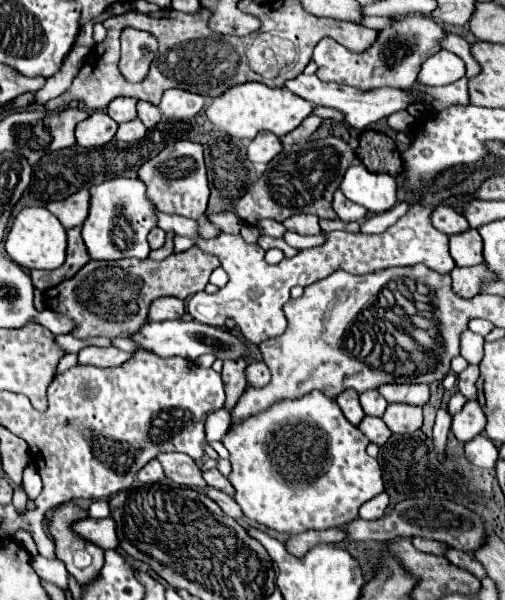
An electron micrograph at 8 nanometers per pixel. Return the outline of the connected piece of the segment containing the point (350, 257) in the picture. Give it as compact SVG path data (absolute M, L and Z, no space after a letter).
M413 205L395 225L391 225L387 231L379 235L329 231L325 233L323 245L301 249L295 257L289 257L289 259L285 257L277 265L265 263L263 259L265 251L259 245L245 243L241 235L219 233L213 239L205 239L201 237L199 221L167 215L167 213L157 213L157 219L163 231L175 231L177 235L189 237L195 241L195 247L215 255L221 261L221 267L229 275L229 283L223 289L219 289L215 295L209 295L205 291L195 293L187 303L187 313L199 323L217 325L217 327L223 327L225 317L233 317L245 341L253 341L255 345L259 345L269 337L279 337L287 329L283 305L289 301L291 287L315 283L327 277L329 273L333 273L335 269L345 269L351 275L367 275L367 273L379 273L389 267L423 263L437 273L451 273L451 269L455 267L455 261L449 255L449 245L447 245L449 237L431 225L429 221L431 209L433 207Z

